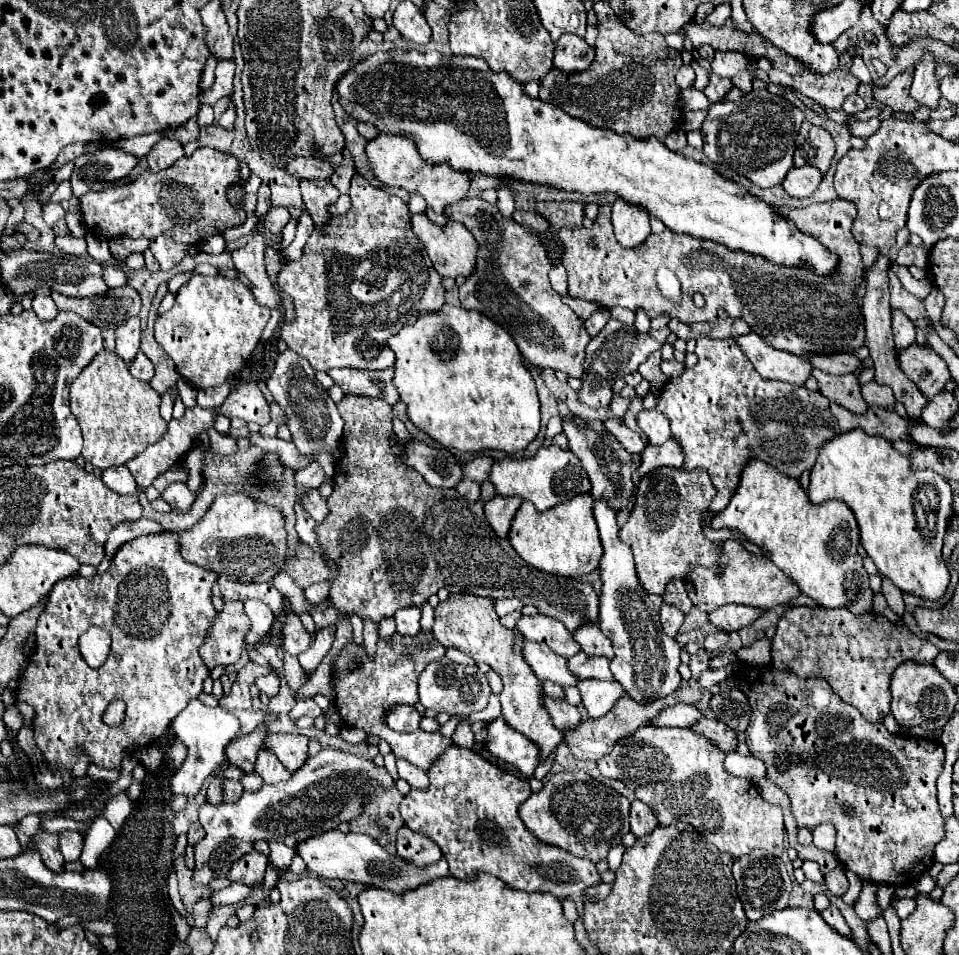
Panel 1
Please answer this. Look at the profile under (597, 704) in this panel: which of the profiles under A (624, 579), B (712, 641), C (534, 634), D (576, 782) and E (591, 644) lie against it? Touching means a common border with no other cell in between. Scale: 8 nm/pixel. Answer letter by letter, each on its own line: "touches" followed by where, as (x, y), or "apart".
A: touches (620, 685)
B: apart
C: apart
D: apart
E: apart

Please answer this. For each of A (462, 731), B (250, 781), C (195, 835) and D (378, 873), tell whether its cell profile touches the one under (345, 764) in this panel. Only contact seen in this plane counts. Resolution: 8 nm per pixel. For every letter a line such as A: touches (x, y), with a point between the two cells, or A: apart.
A: apart
B: touches (254, 790)
C: touches (205, 833)
D: touches (314, 835)

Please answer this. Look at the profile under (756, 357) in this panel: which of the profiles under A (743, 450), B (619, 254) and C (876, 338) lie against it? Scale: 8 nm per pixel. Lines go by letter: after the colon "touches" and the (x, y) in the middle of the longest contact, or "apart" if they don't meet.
A: touches (759, 374)
B: touches (777, 348)
C: apart

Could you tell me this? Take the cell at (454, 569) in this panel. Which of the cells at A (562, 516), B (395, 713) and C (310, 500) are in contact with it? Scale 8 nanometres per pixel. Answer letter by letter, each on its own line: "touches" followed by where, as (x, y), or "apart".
A: touches (534, 566)
B: apart
C: touches (327, 513)

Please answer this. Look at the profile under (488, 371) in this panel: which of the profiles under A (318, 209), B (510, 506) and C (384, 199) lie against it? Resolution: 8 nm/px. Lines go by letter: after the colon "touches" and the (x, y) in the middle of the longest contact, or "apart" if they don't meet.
A: apart
B: apart
C: touches (403, 326)

